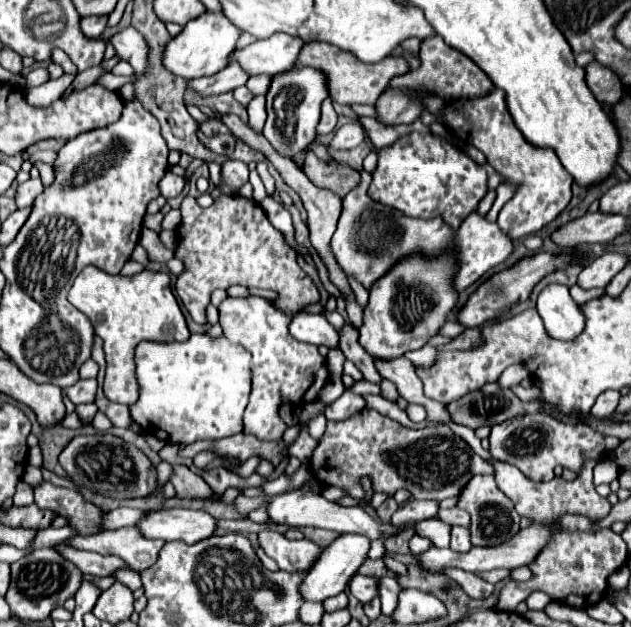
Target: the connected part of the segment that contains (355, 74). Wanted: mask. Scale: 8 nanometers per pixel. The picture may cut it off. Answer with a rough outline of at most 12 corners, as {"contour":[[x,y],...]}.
{"contour":[[328,43],[302,49],[296,67],[322,69],[330,99],[376,105],[404,57],[364,63]]}

